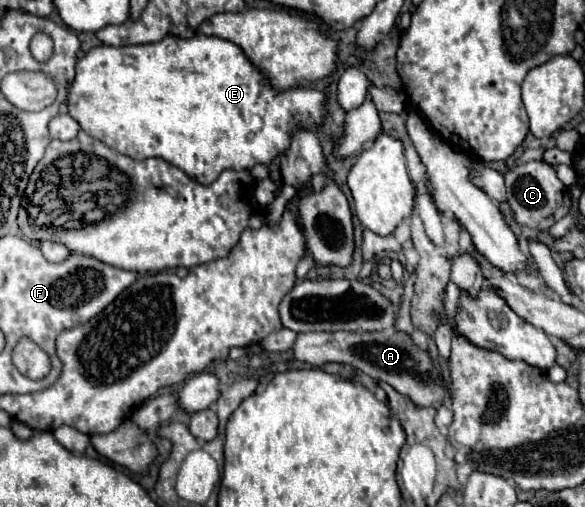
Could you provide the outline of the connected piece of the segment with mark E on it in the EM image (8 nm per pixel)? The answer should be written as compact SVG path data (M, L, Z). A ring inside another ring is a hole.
M168 36L156 44L138 44L138 46L96 46L92 48L86 56L82 56L78 62L76 62L76 76L74 76L74 82L68 84L68 108L70 108L70 116L74 120L80 122L82 130L86 134L90 134L92 138L98 138L102 140L106 146L118 150L120 154L126 154L130 158L136 158L136 160L144 160L144 158L150 158L150 156L158 156L158 158L164 158L166 162L178 166L180 170L184 170L188 176L196 178L200 184L212 184L222 170L226 168L232 168L232 170L242 170L242 168L252 168L256 164L270 164L272 158L276 158L280 152L284 152L290 144L290 132L296 128L296 126L302 126L302 128L312 128L314 124L320 124L322 122L322 114L324 114L324 94L318 92L318 90L310 90L310 88L294 88L294 90L286 90L286 92L274 92L270 90L268 86L262 84L262 76L260 72L252 66L250 68L250 62L248 58L244 56L244 52L228 42L228 40L222 40L222 38L216 38L216 36L194 36L194 38L176 38L176 36Z

